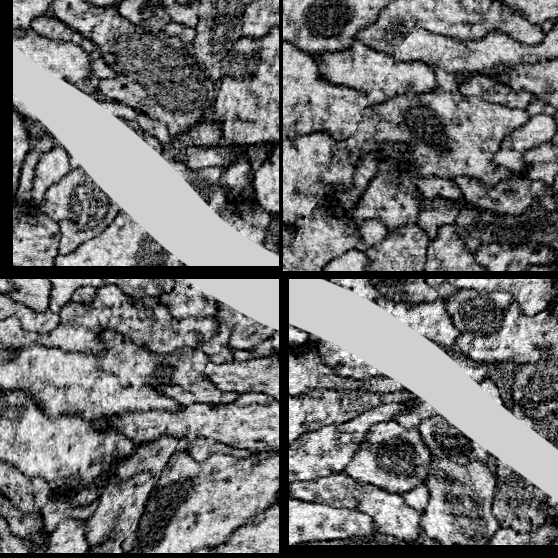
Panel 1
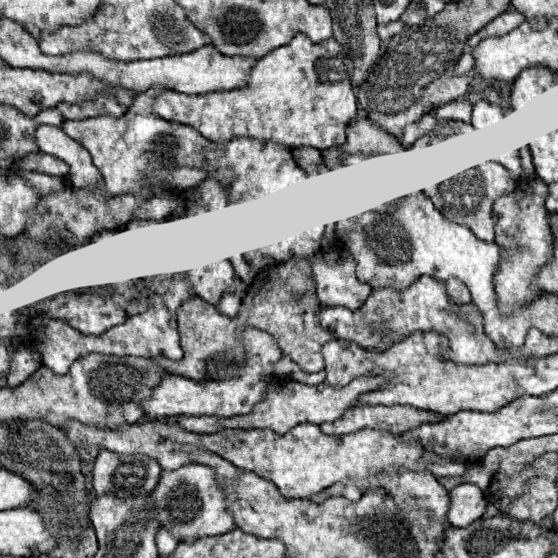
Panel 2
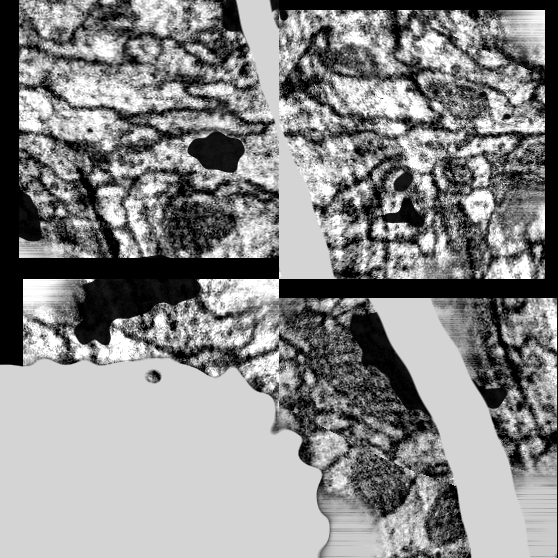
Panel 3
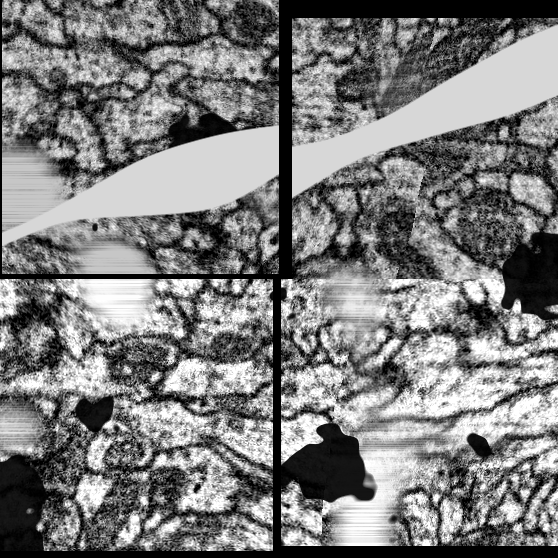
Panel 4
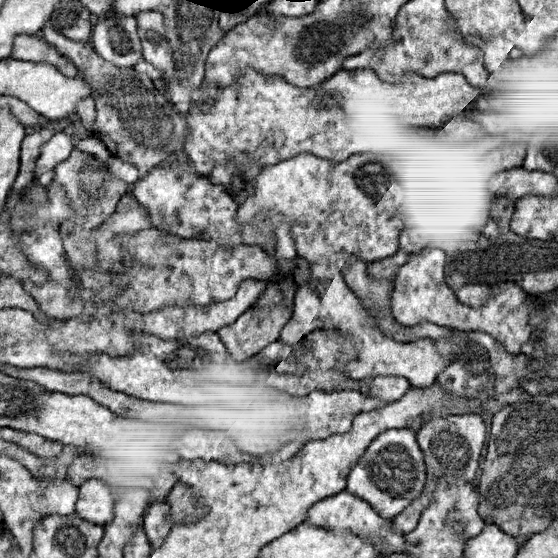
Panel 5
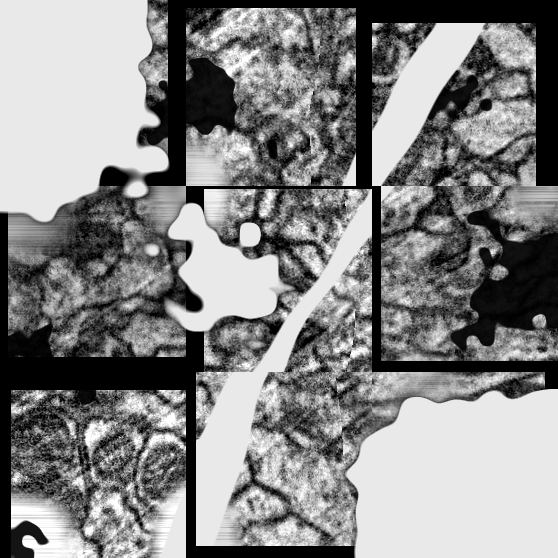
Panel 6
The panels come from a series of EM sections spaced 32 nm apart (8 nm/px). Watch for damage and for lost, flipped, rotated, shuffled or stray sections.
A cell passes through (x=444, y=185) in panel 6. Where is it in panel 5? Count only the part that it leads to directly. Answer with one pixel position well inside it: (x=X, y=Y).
(x=92, y=145)

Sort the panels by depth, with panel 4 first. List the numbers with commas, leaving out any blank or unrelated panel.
4, 3, 2, 1, 5, 6

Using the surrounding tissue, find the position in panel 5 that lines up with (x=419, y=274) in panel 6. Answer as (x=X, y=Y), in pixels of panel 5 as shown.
(x=141, y=276)

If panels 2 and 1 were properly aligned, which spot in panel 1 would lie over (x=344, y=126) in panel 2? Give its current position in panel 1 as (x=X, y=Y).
(x=225, y=123)

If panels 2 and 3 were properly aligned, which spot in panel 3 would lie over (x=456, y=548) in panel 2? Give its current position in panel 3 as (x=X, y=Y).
(x=125, y=247)

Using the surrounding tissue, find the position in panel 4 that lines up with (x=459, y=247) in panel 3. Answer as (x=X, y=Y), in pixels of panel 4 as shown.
(x=113, y=531)

